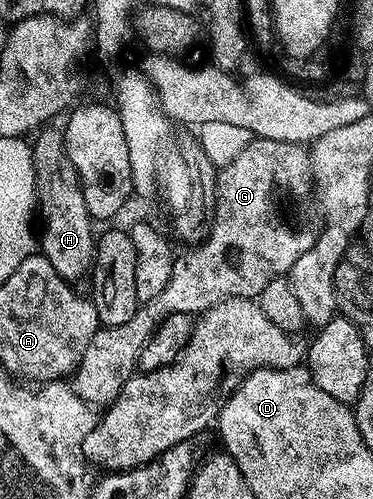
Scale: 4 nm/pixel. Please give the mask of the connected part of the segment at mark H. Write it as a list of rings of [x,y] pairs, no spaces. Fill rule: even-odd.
[[[47,126],[34,137],[35,187],[37,189],[37,208],[43,212],[43,236],[41,232],[41,252],[47,261],[68,282],[76,282],[90,273],[97,256],[97,232],[85,206],[85,194],[73,162],[65,150],[63,133],[55,126]],[[95,227],[95,228],[94,228]],[[43,244],[43,248],[42,248]]]

